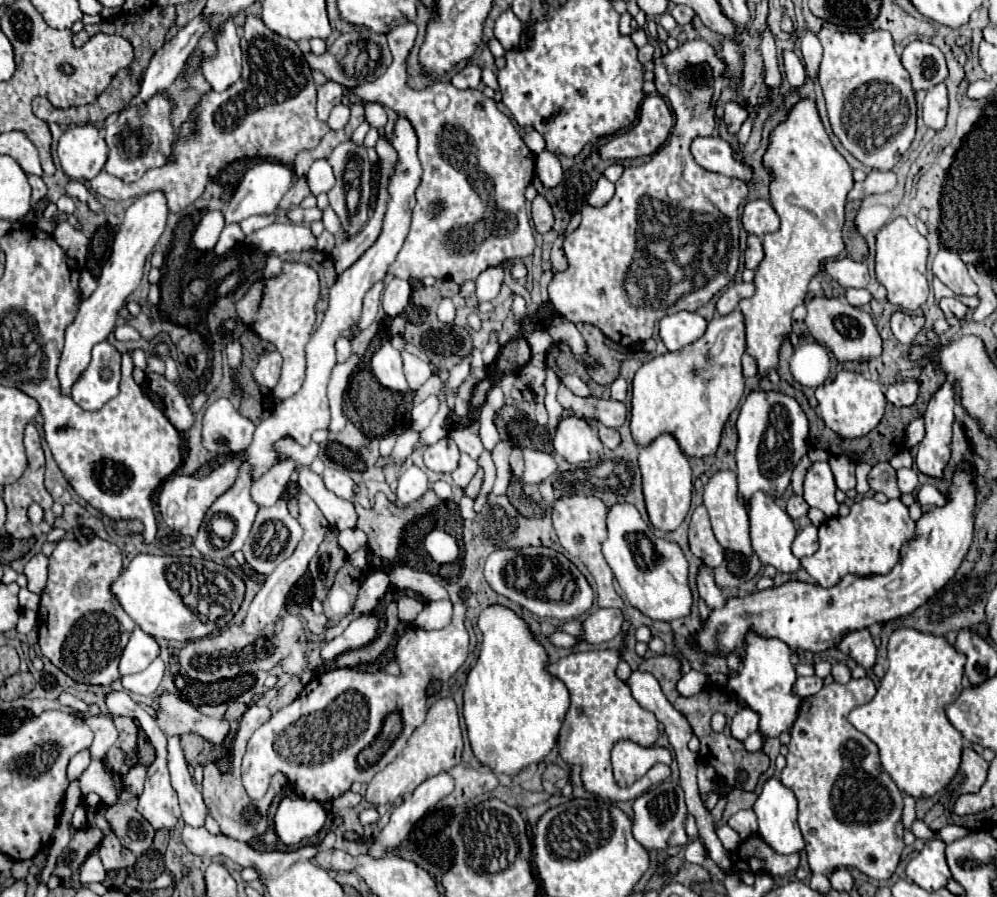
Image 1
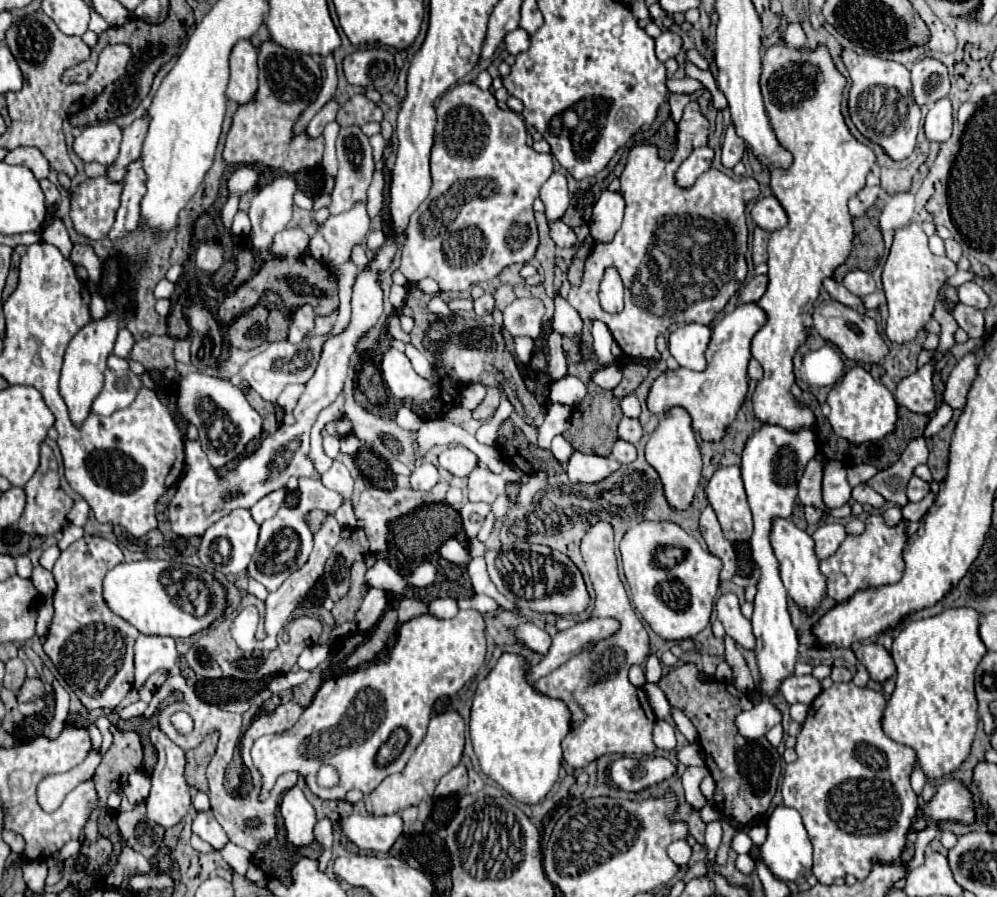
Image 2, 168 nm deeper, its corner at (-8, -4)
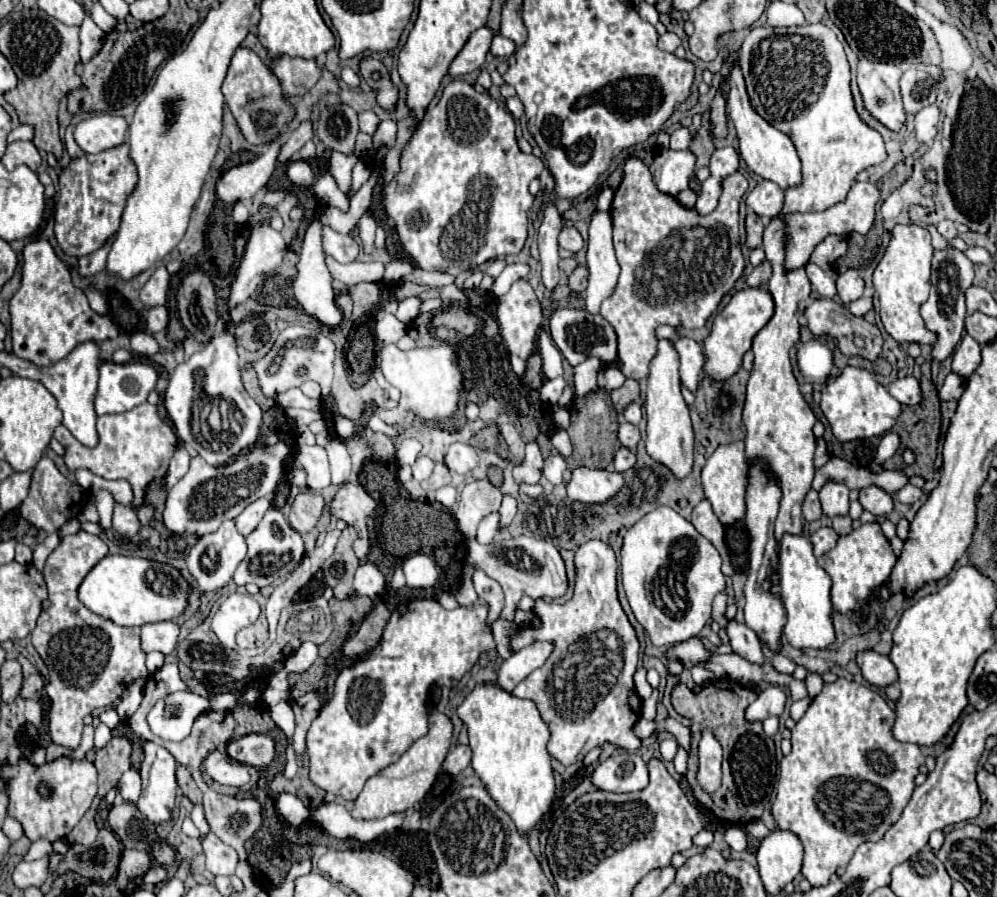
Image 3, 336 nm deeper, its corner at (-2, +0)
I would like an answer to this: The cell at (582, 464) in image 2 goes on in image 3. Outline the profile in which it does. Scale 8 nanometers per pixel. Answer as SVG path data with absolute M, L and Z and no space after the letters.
M575 469L571 481L567 483L567 495L571 501L601 505L613 499L625 481L619 473L609 473L603 469Z

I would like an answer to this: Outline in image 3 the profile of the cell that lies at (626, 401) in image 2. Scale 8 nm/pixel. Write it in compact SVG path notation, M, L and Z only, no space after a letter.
M631 403L631 405L625 409L623 419L625 419L627 423L639 425L639 421L641 421L641 405L639 405L639 403Z

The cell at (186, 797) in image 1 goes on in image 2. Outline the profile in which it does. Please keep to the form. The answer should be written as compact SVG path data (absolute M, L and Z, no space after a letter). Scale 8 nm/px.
M207 809L207 811L197 811L197 815L195 815L195 819L193 819L193 833L195 833L197 837L201 837L203 841L211 843L213 849L217 849L217 851L229 841L229 839L225 837L223 827L217 823L217 819L215 819L215 815L213 815L211 809Z

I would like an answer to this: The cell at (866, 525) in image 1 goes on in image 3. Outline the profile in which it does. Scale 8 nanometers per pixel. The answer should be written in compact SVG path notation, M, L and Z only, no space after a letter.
M865 523L847 537L839 537L839 543L835 549L827 551L823 557L817 559L819 567L827 571L827 575L833 581L831 587L831 599L839 613L855 613L855 615L867 615L869 611L869 599L873 591L889 581L889 575L897 563L897 557L883 535L879 523Z

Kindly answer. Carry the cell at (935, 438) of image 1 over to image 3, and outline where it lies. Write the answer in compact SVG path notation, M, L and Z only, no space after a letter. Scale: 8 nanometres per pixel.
M965 335L953 353L953 371L961 377L969 377L977 365L981 363L981 345L971 337Z

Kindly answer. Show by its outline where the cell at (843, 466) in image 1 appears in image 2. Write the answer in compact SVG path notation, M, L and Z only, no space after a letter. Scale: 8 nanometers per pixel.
M861 483L861 485L857 485L857 487L853 487L853 493L851 493L851 497L855 499L855 501L859 501L861 505L865 505L865 503L869 503L869 505L873 505L875 509L879 509L879 507L883 507L883 503L885 503L885 499L879 495L879 493L875 493L867 483Z

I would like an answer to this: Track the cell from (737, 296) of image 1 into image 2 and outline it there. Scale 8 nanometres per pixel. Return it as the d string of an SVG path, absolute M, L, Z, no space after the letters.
M755 275L739 293L739 303L757 303L767 289L767 277Z

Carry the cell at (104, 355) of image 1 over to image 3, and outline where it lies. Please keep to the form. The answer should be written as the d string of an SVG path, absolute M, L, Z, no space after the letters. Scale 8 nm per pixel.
M105 361L99 367L99 389L95 397L95 411L97 415L105 413L125 413L141 403L147 401L149 393L157 385L157 371L153 365L141 363L141 361L129 361L129 363L113 363Z

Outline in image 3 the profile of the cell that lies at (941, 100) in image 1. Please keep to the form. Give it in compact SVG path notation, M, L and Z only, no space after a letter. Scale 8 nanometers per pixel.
M929 105L923 107L917 115L915 115L915 137L919 143L927 145L935 139L937 135L937 125L939 125L939 109L937 105Z

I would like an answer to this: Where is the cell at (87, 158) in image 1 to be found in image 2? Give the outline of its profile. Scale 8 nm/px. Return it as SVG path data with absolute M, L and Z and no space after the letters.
M109 121L83 127L81 135L75 137L73 151L83 163L97 161L109 167L119 157L119 145L121 145L121 129L113 121Z

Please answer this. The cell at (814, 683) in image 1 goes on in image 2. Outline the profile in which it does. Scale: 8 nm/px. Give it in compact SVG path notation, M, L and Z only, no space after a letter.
M813 675L805 677L789 677L781 683L781 695L787 703L805 703L811 705L813 699L823 691L821 681L817 681Z

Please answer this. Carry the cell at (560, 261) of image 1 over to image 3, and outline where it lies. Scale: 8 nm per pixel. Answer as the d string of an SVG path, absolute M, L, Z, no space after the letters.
M579 265L579 267L569 275L569 287L571 287L571 291L583 293L583 291L587 289L587 277L589 277L587 267L581 267L581 265Z

